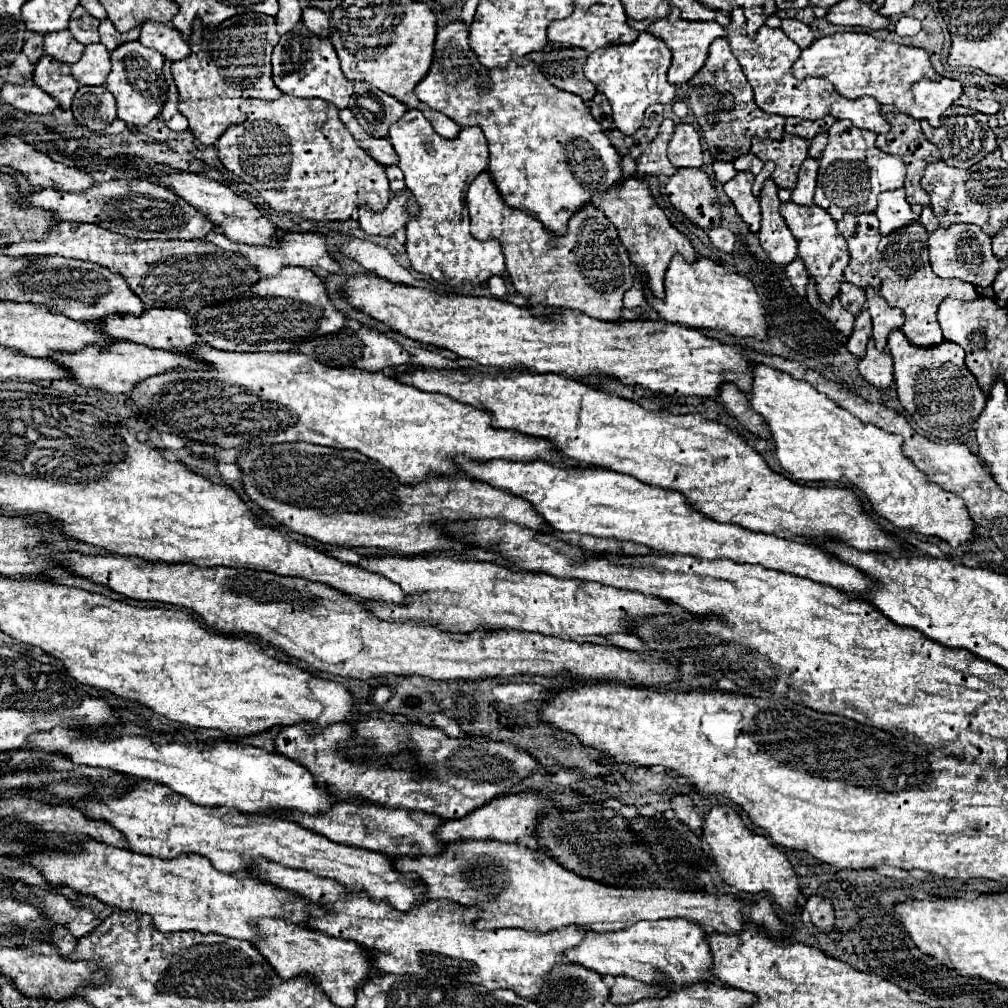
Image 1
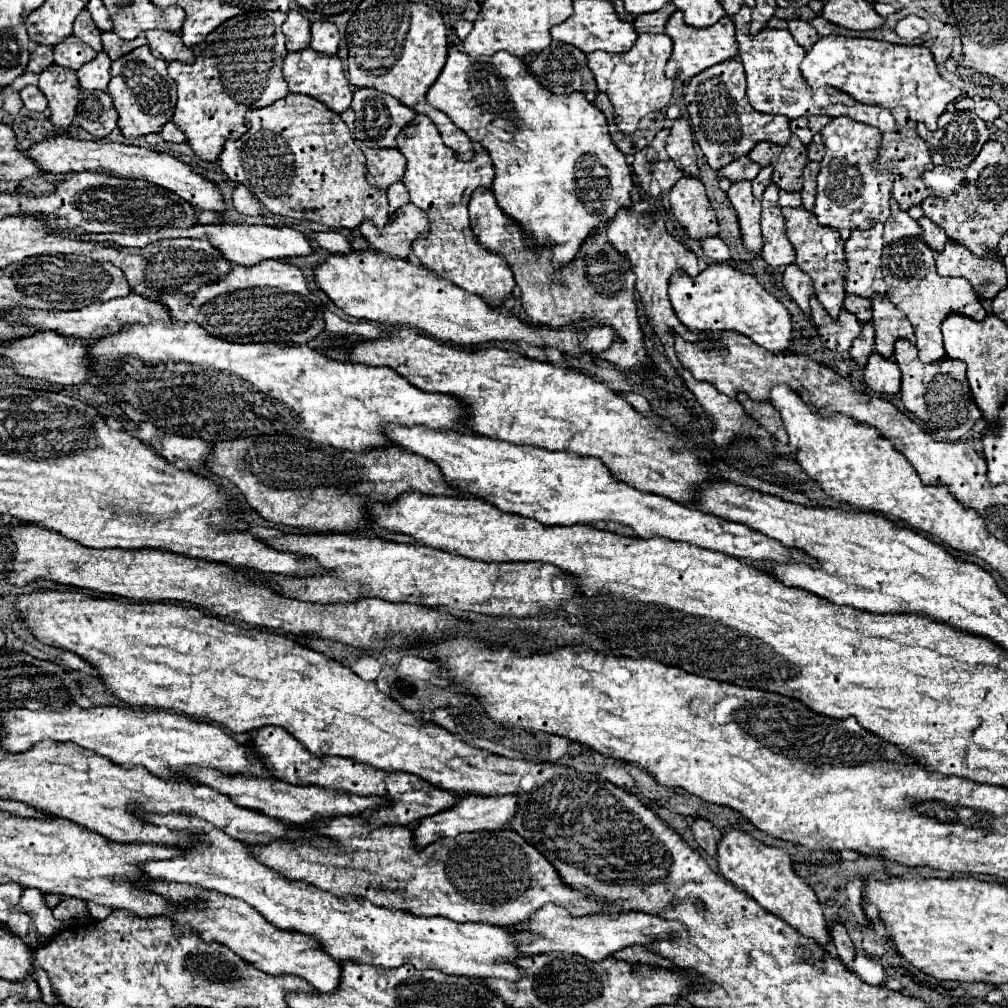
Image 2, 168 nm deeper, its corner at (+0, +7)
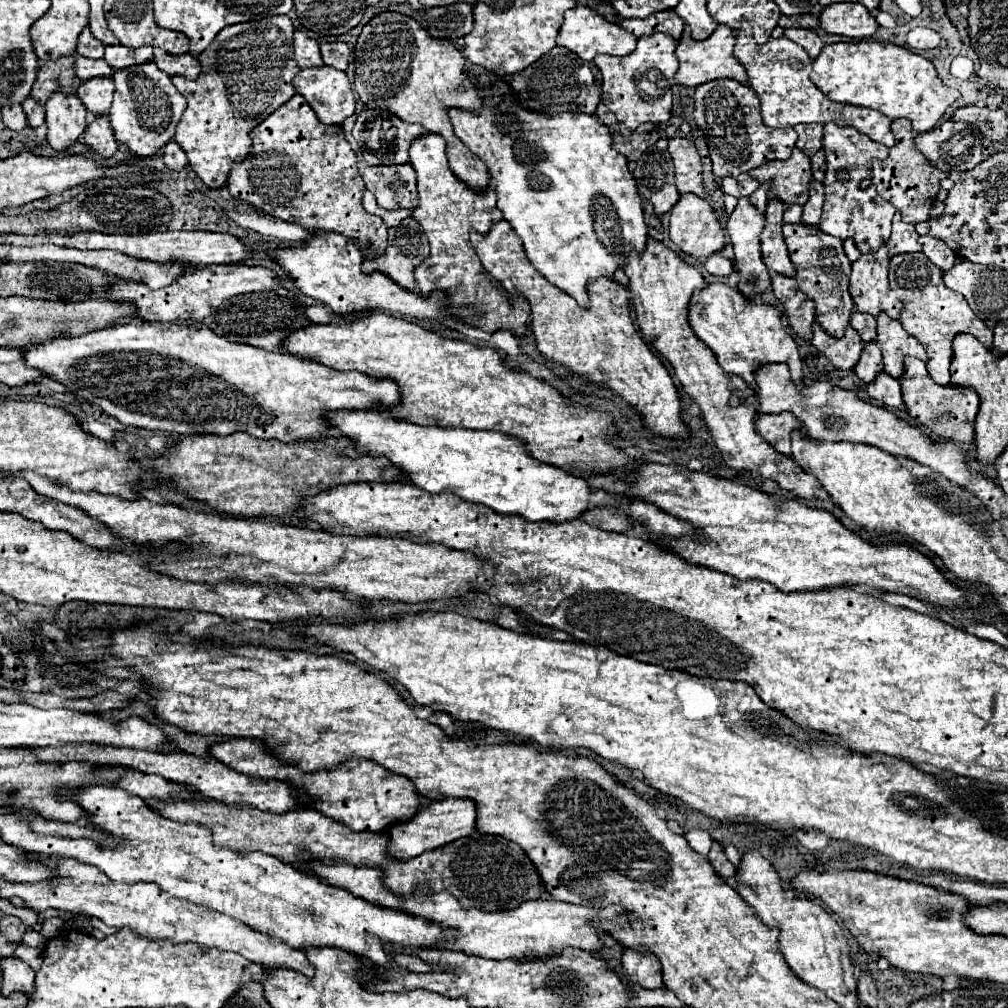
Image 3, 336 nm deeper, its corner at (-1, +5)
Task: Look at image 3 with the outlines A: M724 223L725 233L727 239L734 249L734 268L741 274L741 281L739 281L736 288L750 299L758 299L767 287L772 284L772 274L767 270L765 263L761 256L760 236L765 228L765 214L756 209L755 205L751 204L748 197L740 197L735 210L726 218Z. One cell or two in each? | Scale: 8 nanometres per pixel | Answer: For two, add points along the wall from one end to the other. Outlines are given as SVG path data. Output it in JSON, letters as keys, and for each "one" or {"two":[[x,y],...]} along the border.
{"A":"one"}

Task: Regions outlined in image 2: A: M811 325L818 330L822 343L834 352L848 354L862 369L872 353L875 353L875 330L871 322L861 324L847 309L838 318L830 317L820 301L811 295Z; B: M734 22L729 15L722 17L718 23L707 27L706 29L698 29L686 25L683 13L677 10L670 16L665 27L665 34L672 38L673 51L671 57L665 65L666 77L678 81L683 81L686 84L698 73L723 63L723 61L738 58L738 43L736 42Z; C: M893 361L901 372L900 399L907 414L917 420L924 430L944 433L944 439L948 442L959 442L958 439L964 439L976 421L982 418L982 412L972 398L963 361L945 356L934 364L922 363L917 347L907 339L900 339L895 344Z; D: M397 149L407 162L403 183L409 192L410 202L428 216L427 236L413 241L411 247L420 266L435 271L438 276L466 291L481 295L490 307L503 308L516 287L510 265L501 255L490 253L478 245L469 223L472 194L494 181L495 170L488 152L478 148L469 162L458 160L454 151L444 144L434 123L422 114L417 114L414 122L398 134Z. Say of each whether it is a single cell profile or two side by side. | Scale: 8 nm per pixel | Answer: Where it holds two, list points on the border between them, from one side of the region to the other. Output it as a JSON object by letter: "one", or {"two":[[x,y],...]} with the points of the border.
{"A":{"two":[[862,324],[861,330],[849,346],[847,353]]},"B":"one","C":"one","D":"one"}

